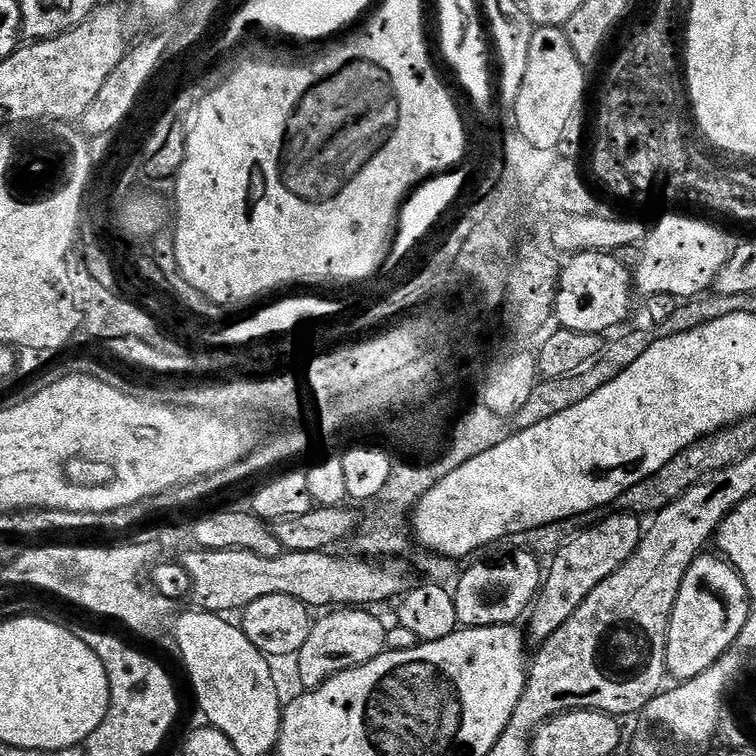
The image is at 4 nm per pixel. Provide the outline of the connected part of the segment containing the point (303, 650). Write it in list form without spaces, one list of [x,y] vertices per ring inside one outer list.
[[[336,610],[333,616],[324,616],[315,621],[304,645],[300,647],[300,680],[305,689],[311,690],[317,684],[324,683],[329,676],[345,672],[347,668],[356,668],[360,664],[378,658],[386,650],[388,632],[376,616],[364,612],[368,610]]]

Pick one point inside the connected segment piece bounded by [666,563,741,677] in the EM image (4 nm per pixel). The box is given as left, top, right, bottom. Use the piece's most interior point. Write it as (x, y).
(703, 631)

